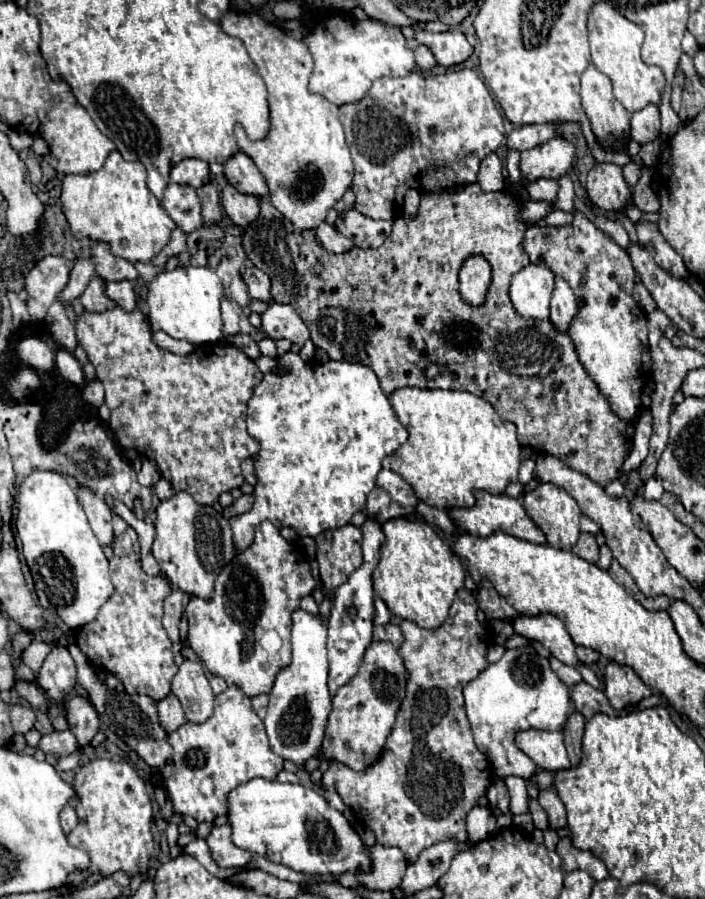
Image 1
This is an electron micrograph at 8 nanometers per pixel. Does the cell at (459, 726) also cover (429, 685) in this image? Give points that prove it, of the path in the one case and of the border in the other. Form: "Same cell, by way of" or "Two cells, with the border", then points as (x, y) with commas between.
Same cell, by way of (454, 725), (452, 707), (441, 682)

